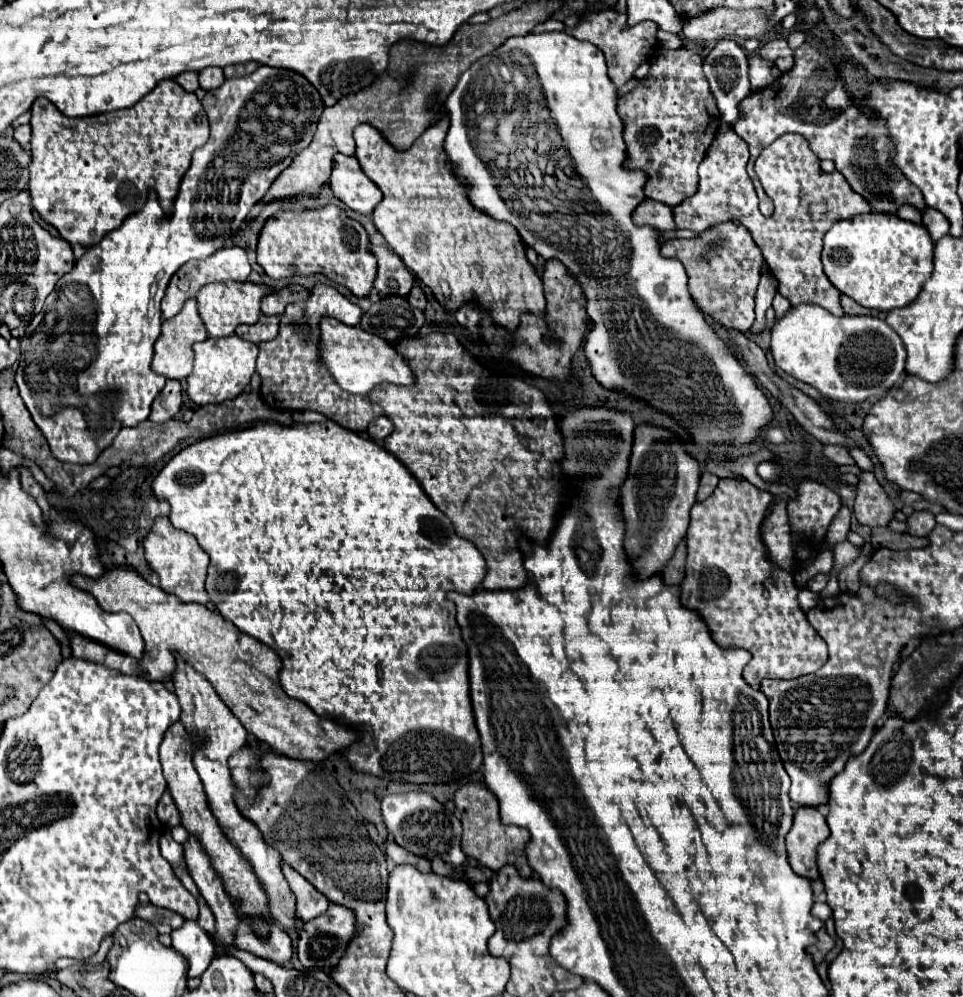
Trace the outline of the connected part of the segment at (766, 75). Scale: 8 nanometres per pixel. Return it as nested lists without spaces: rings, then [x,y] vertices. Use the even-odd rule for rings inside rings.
[[[752,55],[750,57],[750,83],[752,83],[752,89],[760,89],[760,87],[766,87],[768,83],[772,83],[772,75],[770,75],[770,67],[772,63],[768,61],[762,61],[758,55]]]

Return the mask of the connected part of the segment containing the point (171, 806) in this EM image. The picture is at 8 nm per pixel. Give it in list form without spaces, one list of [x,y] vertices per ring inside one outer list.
[[[166,791],[158,803],[158,819],[168,827],[180,825],[180,811],[176,809],[176,803],[174,803],[170,791]]]

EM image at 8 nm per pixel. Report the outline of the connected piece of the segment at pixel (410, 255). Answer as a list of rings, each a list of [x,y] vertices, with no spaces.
[[[442,115],[434,125],[430,125],[406,151],[398,151],[384,135],[362,123],[354,131],[356,139],[356,159],[360,161],[364,173],[380,187],[384,199],[374,207],[372,219],[376,229],[382,233],[390,249],[404,261],[404,265],[426,283],[436,299],[446,305],[446,309],[456,311],[464,301],[480,301],[492,315],[494,323],[502,327],[518,327],[518,319],[524,311],[544,313],[544,291],[542,281],[534,265],[526,259],[526,247],[518,231],[504,221],[496,221],[488,213],[476,209],[468,199],[470,187],[448,167],[448,157],[444,151],[444,139],[448,133],[448,117]]]

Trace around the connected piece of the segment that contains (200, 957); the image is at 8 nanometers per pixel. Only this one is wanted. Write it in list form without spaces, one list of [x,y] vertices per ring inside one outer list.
[[[186,921],[180,929],[172,931],[172,947],[188,961],[188,977],[200,977],[216,953],[208,933],[196,921]]]

